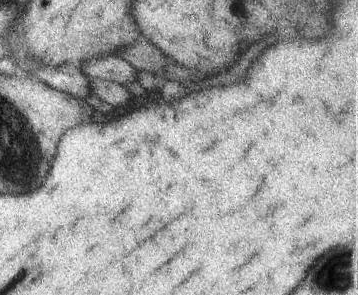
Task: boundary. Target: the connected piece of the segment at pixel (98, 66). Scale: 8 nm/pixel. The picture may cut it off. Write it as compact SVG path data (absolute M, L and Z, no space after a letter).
M119 55L102 56L80 65L82 72L93 79L112 81L121 85L136 82L138 70Z

